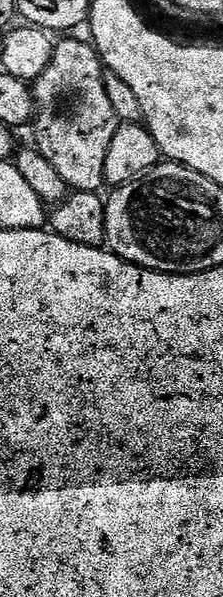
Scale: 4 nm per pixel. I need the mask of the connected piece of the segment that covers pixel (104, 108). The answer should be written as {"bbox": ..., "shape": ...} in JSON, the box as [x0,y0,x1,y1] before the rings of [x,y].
{"bbox":[33,38,120,192],"shape":[[[63,38],[55,45],[55,53],[45,66],[45,74],[33,81],[36,113],[34,147],[65,178],[68,189],[76,192],[99,192],[105,184],[105,153],[117,134],[120,121],[117,110],[109,102],[105,86],[105,65],[99,53],[86,39]]]}

